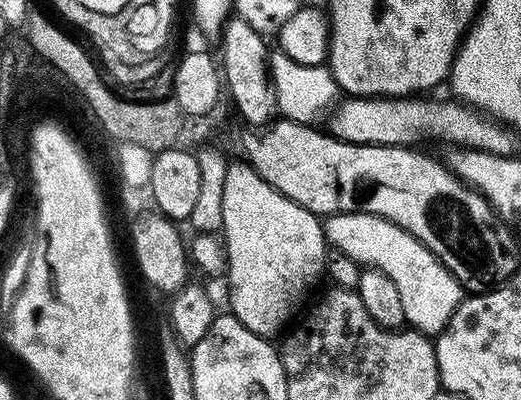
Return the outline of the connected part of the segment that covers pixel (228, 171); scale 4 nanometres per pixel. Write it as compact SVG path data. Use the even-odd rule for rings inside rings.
M238 161L230 162L225 168L221 231L227 274L229 273L228 310L240 323L247 325L251 333L266 337L277 334L280 336L298 314L297 306L304 301L305 294L316 285L317 278L325 275L327 240L322 220L303 209L303 205L283 197L279 189L267 185L267 181L263 181L263 177L255 173L251 164Z

